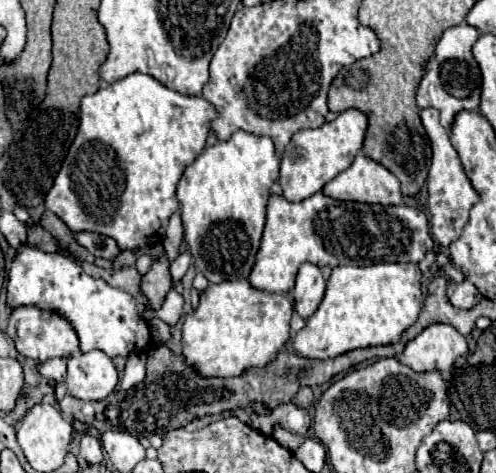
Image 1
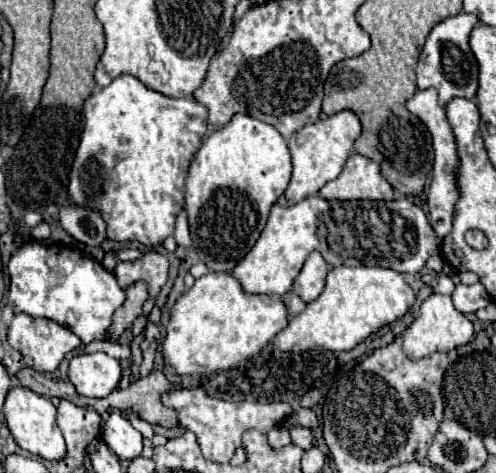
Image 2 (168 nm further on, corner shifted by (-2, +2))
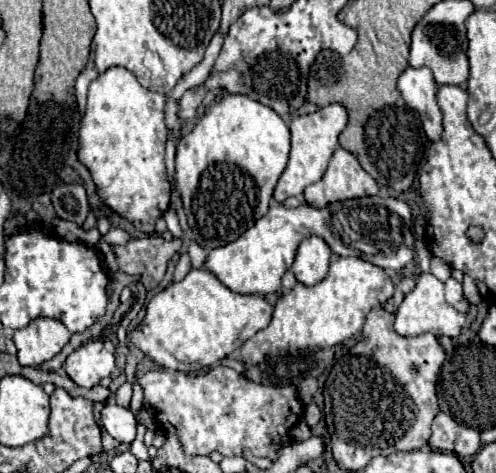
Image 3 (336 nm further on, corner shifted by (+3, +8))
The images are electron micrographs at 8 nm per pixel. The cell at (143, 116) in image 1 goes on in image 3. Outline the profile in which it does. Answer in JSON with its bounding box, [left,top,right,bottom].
[78,66,170,234]

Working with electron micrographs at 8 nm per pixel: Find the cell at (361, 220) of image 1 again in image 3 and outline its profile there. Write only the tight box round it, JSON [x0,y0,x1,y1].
[204,196,414,296]

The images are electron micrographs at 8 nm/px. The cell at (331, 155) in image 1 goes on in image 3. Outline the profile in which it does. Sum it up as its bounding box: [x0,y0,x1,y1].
[274,104,348,202]

